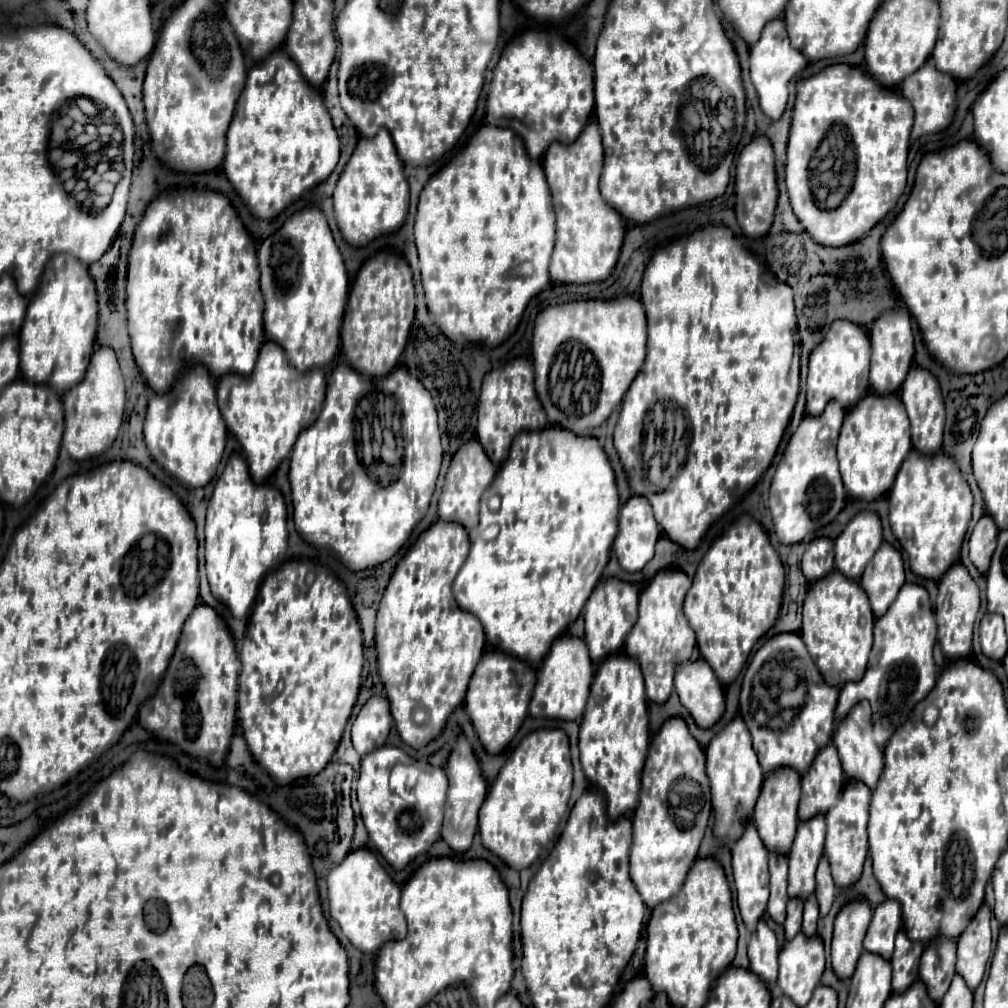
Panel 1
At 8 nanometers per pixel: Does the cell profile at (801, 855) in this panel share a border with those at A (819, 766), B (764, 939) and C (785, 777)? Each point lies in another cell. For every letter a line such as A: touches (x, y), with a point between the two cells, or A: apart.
A: touches (812, 816)
B: apart
C: touches (794, 836)

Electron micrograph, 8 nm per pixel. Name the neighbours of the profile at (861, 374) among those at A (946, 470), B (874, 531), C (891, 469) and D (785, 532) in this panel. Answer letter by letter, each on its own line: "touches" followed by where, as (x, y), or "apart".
A: apart
B: apart
C: touches (859, 399)
D: touches (825, 407)

